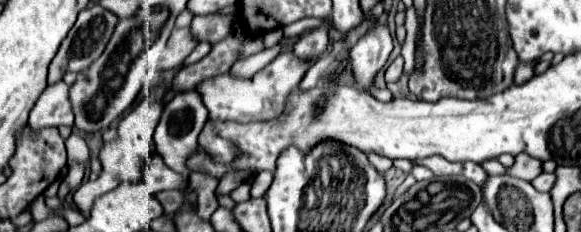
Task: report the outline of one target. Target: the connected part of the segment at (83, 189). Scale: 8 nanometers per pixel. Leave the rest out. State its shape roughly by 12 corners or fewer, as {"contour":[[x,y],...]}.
{"contour":[[162,104],[136,106],[118,138],[100,152],[102,172],[82,182],[74,204],[90,214],[96,198],[140,182]]}

